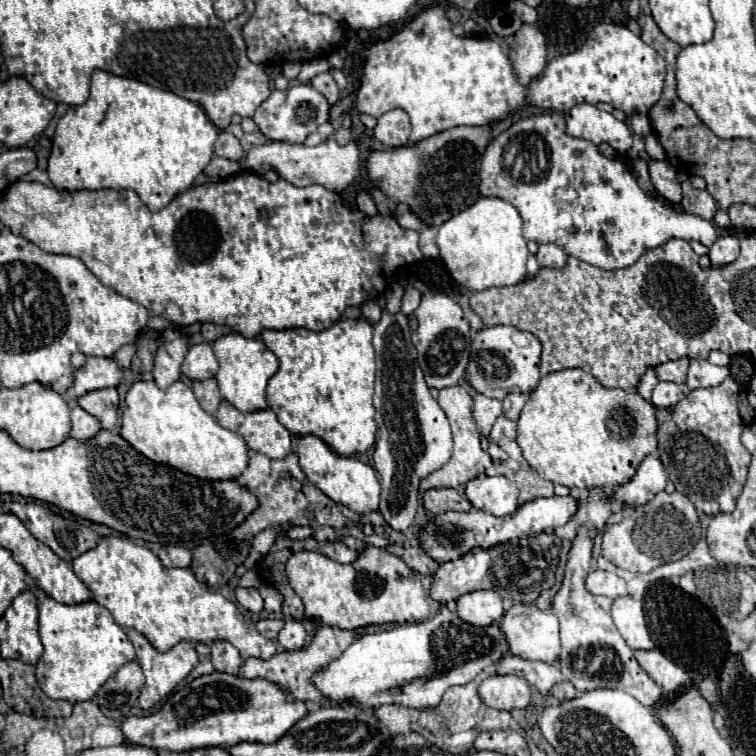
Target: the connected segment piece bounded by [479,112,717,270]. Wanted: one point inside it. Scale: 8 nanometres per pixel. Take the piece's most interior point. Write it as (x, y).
(567, 193)

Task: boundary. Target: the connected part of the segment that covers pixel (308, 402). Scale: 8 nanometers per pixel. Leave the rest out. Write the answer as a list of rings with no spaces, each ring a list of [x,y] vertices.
[[[365,318],[337,320],[329,330],[263,330],[261,340],[277,356],[279,370],[267,384],[269,408],[277,414],[279,422],[291,434],[315,434],[325,440],[339,456],[367,452],[375,444],[375,408],[373,408],[373,382],[375,382],[375,350],[371,344],[373,324]]]

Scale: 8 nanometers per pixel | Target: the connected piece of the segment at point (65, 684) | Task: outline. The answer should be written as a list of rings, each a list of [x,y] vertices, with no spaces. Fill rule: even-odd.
[[[43,598],[39,604],[39,636],[45,652],[37,662],[37,682],[55,700],[67,700],[71,704],[91,700],[119,666],[135,660],[135,648],[123,628],[115,624],[107,608],[93,600],[67,606],[53,598]]]

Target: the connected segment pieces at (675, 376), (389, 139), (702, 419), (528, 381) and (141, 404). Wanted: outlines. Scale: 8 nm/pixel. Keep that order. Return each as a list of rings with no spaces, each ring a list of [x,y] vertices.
[[[681,358],[681,360],[675,360],[675,362],[665,362],[665,364],[659,364],[655,368],[657,372],[657,378],[661,382],[685,382],[687,378],[687,366],[689,366],[689,358]]]
[[[391,110],[383,114],[381,118],[377,118],[373,136],[389,148],[399,148],[407,144],[409,132],[411,132],[411,124],[407,114],[403,110]]]
[[[731,376],[715,388],[693,390],[673,406],[671,418],[659,424],[657,430],[657,456],[669,480],[675,482],[677,492],[685,494],[697,510],[709,516],[735,508],[735,498],[741,494],[751,462],[751,454],[739,440],[743,430],[743,420],[737,414],[739,392],[741,384]]]
[[[493,326],[483,328],[471,342],[469,366],[465,372],[465,380],[483,396],[503,400],[509,392],[531,392],[541,380],[539,374],[539,356],[541,346],[539,340],[531,332],[515,330],[513,326]]]
[[[183,380],[173,382],[167,390],[157,388],[155,382],[135,382],[125,396],[119,436],[149,460],[203,480],[239,478],[249,460],[243,438],[221,428],[217,420],[199,406],[191,386]]]

